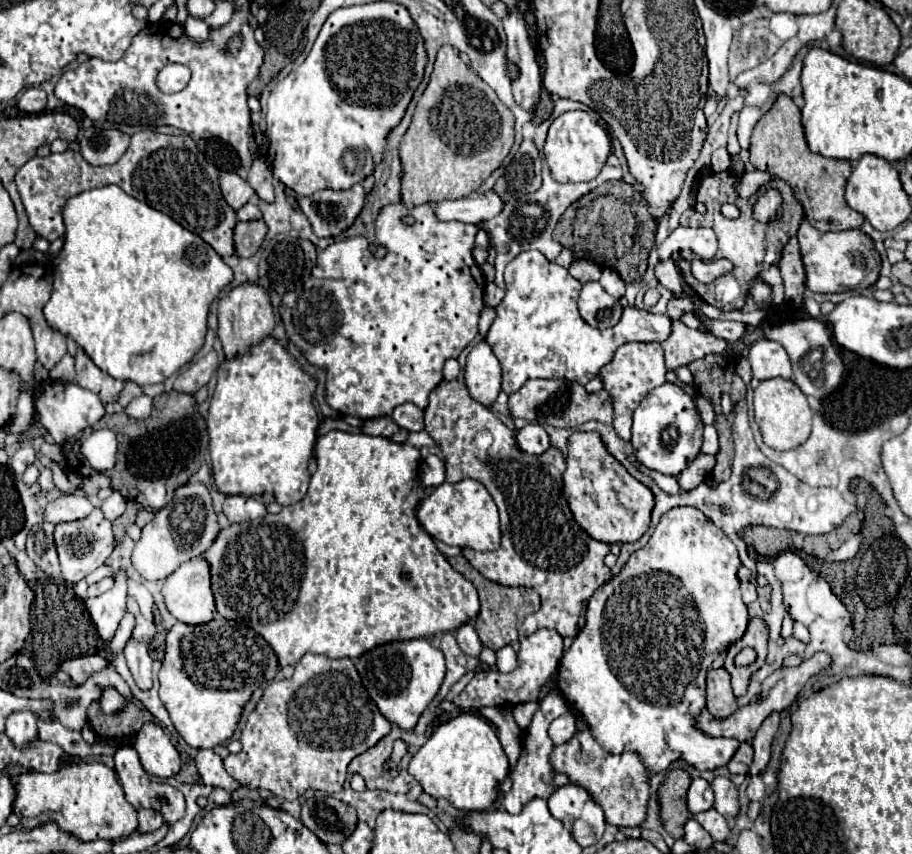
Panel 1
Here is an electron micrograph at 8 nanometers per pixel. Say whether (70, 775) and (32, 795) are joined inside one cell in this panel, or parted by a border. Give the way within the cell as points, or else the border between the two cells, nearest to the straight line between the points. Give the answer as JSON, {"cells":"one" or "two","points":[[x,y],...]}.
{"cells":"one","points":[[47,790]]}

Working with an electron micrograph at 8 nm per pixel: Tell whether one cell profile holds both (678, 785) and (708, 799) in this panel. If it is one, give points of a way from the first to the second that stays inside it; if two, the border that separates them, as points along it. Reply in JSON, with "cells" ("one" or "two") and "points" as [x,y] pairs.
{"cells":"two","points":[[691,818],[690,812],[687,808],[687,794],[693,778]]}

